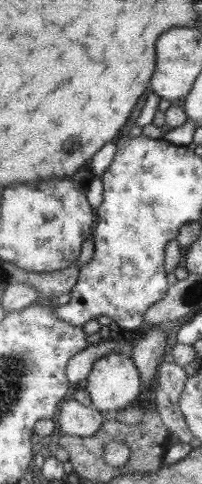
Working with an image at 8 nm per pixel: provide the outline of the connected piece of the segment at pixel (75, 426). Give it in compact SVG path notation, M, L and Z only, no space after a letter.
M73 398L61 405L58 420L60 432L77 438L89 438L98 434L104 418L93 407L84 407Z

